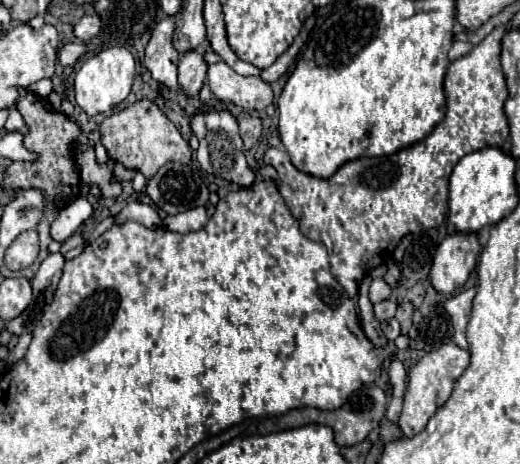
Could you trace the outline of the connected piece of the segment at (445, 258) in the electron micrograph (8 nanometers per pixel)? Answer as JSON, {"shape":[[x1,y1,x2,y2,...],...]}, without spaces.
{"shape":[[455,231,447,235,437,247,437,257,433,257,431,265,431,283,435,291,445,295,457,293,475,269,479,249,477,233]]}

